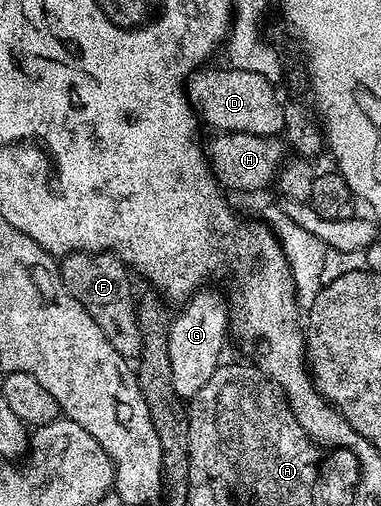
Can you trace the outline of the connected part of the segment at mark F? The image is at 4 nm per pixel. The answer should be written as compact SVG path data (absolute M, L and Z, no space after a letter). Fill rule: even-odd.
M71 256L61 257L60 271L64 286L92 314L92 322L104 330L104 338L125 360L134 362L142 355L141 332L137 322L136 295L130 289L130 276L120 258L110 256Z

